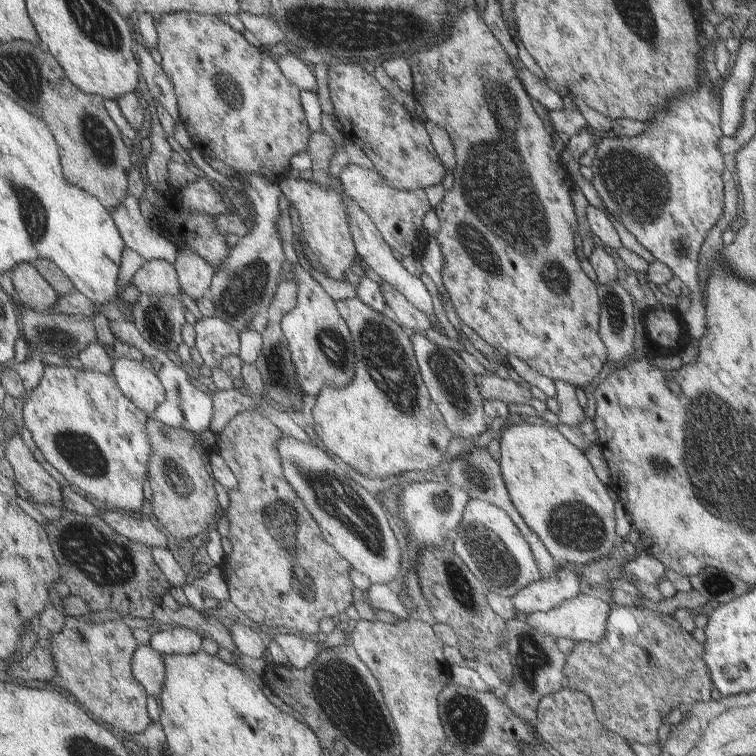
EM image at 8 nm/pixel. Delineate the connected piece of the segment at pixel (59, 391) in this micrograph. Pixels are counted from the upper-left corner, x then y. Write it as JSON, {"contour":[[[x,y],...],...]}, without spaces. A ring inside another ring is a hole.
{"contour":[[[47,365],[45,376],[42,383],[36,388],[28,392],[28,397],[23,402],[23,417],[26,428],[32,433],[33,440],[44,458],[70,483],[77,485],[88,496],[101,500],[105,504],[109,504],[113,508],[117,508],[119,512],[126,510],[135,512],[137,516],[146,511],[143,506],[145,504],[145,480],[147,480],[147,472],[149,472],[149,456],[152,453],[152,446],[149,444],[149,436],[147,436],[147,428],[149,415],[143,412],[127,395],[121,390],[114,374],[101,374],[91,369],[77,369],[74,367],[58,367]]]}

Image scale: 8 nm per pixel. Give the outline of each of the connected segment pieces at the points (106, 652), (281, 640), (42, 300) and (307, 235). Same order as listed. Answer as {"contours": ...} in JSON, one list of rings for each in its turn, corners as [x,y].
{"contours":[[[[83,616],[66,617],[65,628],[54,633],[51,642],[56,670],[67,683],[63,688],[94,718],[99,718],[114,732],[138,735],[149,730],[148,692],[134,675],[134,654],[139,647],[135,630],[120,618],[91,622]]],[[[277,634],[274,640],[287,656],[290,666],[299,670],[309,666],[309,663],[313,662],[324,649],[343,645],[347,639],[343,639],[343,634],[330,634],[327,640],[319,642],[314,638],[308,640],[301,638],[298,634]]],[[[20,263],[11,275],[19,300],[25,307],[46,312],[59,300],[51,283],[39,272],[33,263]]],[[[341,143],[341,146],[335,148],[328,167],[330,179],[333,181],[331,191],[321,190],[312,179],[309,182],[304,182],[300,178],[298,180],[283,179],[279,182],[281,192],[289,200],[289,206],[298,210],[301,235],[308,244],[309,250],[313,252],[313,256],[325,270],[325,274],[333,280],[343,280],[343,272],[349,268],[349,264],[353,264],[351,258],[356,254],[349,222],[346,219],[346,207],[343,206],[342,198],[336,190],[337,174],[349,163],[345,147]]]]}

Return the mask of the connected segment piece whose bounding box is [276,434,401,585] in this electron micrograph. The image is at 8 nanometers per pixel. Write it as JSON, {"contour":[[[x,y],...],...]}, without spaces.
{"contour":[[[284,434],[276,444],[282,473],[302,500],[302,505],[310,511],[311,518],[318,522],[323,538],[333,542],[332,545],[340,550],[339,554],[351,563],[354,570],[365,575],[370,584],[393,585],[399,582],[401,573],[395,568],[399,547],[375,496],[353,481],[331,455],[314,444]]]}

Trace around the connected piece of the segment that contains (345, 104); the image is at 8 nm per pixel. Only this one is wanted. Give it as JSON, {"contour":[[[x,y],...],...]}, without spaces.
{"contour":[[[328,62],[328,94],[334,110],[334,116],[341,124],[341,132],[345,141],[351,141],[358,146],[372,162],[377,171],[392,187],[401,190],[415,190],[439,184],[447,168],[440,161],[430,135],[423,130],[421,120],[411,118],[391,96],[385,92],[377,80],[361,68],[360,62],[335,63]]]}

